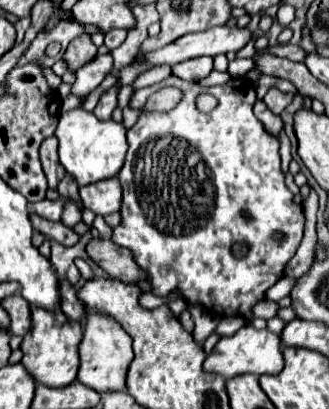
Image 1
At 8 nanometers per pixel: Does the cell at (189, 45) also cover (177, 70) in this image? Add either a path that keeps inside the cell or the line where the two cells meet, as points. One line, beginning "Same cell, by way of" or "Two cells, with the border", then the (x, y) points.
Two cells, with the border (171, 66), (175, 65), (176, 63), (181, 63), (182, 61), (187, 61), (188, 59), (202, 58), (203, 56), (210, 56), (211, 58), (213, 58)

